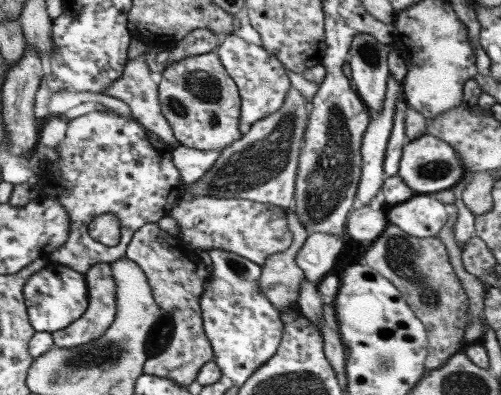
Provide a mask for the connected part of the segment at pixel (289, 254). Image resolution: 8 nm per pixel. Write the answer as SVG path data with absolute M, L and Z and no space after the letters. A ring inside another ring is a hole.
M286 209L286 227L292 239L288 249L269 255L260 266L257 289L274 309L284 311L285 307L296 305L300 284L305 279L303 271L296 265L294 256L307 236L297 215Z

